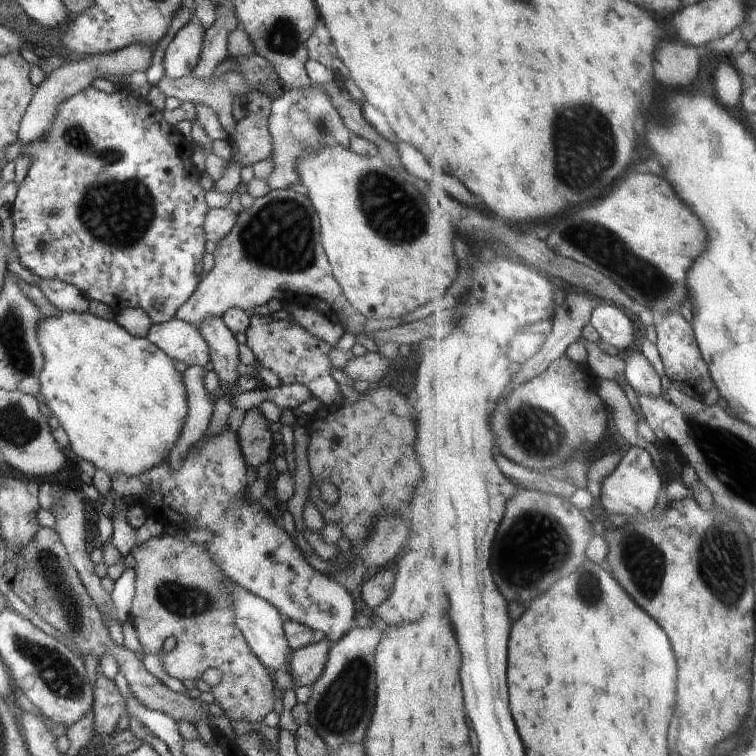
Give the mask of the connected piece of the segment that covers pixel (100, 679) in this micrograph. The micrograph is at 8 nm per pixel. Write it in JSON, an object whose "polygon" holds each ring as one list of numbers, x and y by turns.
{"polygon":[[104,675,97,676,93,692,92,714,95,732,109,739,119,731,118,721,126,712,126,702,118,692,116,684]]}

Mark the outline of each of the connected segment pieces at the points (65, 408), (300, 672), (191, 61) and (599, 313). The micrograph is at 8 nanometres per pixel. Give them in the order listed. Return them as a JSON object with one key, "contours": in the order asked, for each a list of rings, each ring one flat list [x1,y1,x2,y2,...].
{"contours":[[[58,312,38,322,44,368,38,376,39,398,52,410,66,431,69,448,78,459,93,464,112,476,140,476,160,464,169,464,170,452,182,436,188,414,188,394,183,374,174,368,171,358,146,337,137,337,113,320,98,318,89,312]],[[325,638,293,651,288,669,294,688,310,687,322,676,328,662,329,650,330,642]],[[192,19,175,34,165,49,162,66,164,74,172,80,187,77,196,68,206,30,200,20]],[[599,304,594,311,591,324,605,342,616,346,621,353,632,350,636,343,636,328,624,309,615,304]]]}

